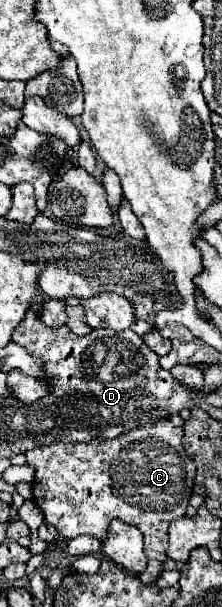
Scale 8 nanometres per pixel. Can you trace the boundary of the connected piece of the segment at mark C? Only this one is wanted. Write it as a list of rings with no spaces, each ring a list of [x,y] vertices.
[[[158,419],[150,427],[136,427],[122,431],[116,439],[94,437],[90,443],[62,443],[56,441],[46,447],[36,447],[26,453],[28,465],[36,469],[32,493],[34,501],[44,513],[48,525],[56,527],[58,535],[64,539],[74,539],[78,535],[92,535],[104,539],[112,519],[122,519],[138,527],[144,535],[144,551],[148,567],[140,573],[142,583],[154,583],[162,571],[162,561],[166,559],[166,533],[172,519],[186,513],[186,505],[194,487],[194,461],[186,457],[182,447],[182,427],[174,427],[168,419]]]

